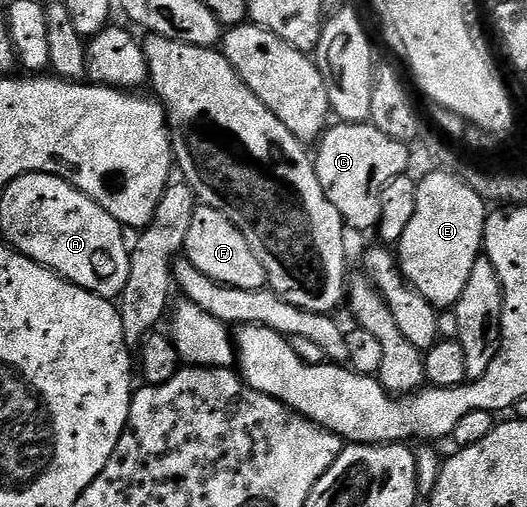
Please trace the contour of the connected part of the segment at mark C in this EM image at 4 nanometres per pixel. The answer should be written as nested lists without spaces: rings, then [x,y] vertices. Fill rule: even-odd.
[[[336,121],[323,131],[317,142],[318,146],[319,151],[314,151],[313,161],[317,180],[321,180],[321,188],[329,200],[329,204],[333,204],[333,208],[337,208],[337,212],[341,212],[344,223],[350,229],[352,226],[355,230],[374,231],[381,220],[381,196],[385,192],[385,188],[394,178],[408,173],[407,165],[411,162],[411,154],[407,151],[410,150],[408,143],[390,138],[385,132],[381,132],[367,122]]]

